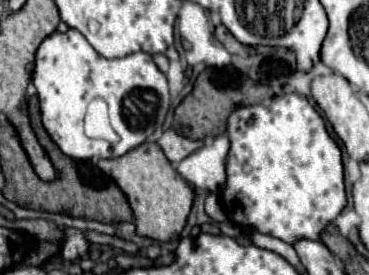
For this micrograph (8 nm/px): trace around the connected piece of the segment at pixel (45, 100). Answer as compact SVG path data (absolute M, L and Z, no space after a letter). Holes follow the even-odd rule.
M69 29L67 33L53 33L41 43L37 49L33 85L39 93L43 127L65 155L81 161L125 155L145 143L147 137L163 125L169 111L167 77L157 69L151 55L139 51L121 59L105 59L93 51L89 41L75 29ZM95 97L103 97L109 105L109 119L119 135L117 143L89 139L83 133L85 111Z

